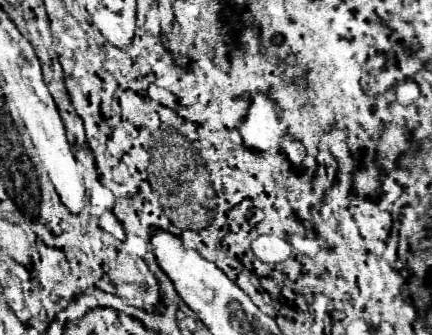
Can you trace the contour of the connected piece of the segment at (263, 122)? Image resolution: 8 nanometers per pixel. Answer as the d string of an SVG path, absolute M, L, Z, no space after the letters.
M256 97L248 107L244 121L238 125L242 143L248 149L280 149L292 163L300 163L300 145L274 129L274 107L268 99Z

